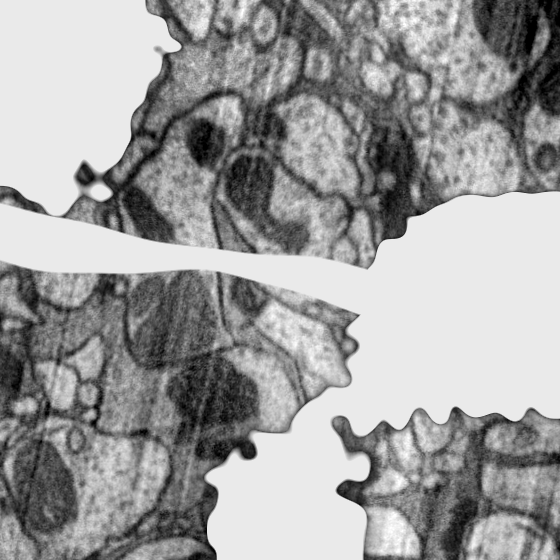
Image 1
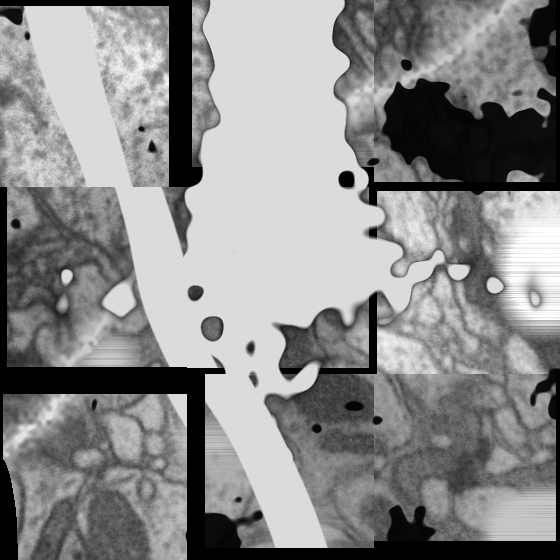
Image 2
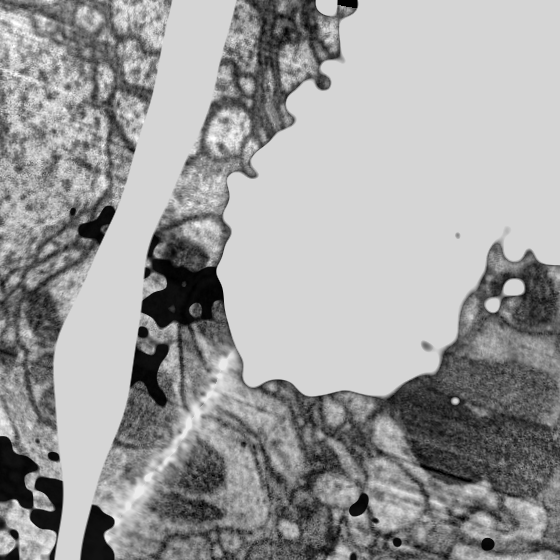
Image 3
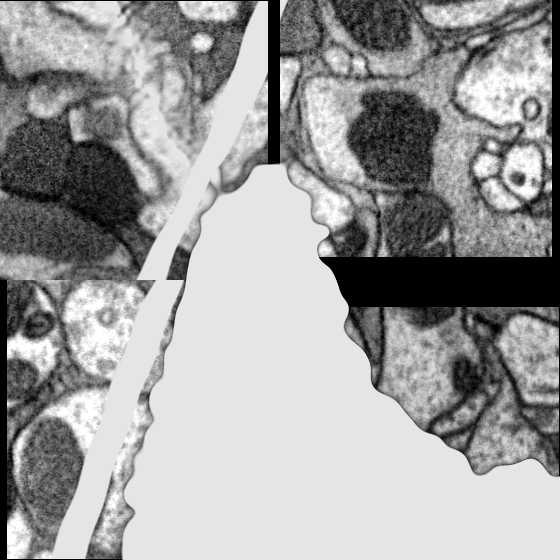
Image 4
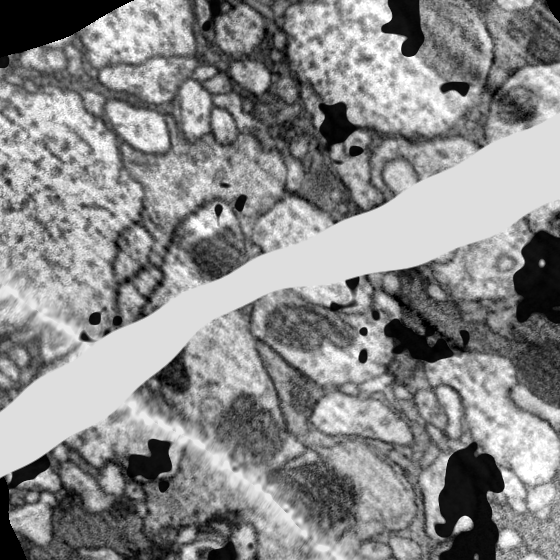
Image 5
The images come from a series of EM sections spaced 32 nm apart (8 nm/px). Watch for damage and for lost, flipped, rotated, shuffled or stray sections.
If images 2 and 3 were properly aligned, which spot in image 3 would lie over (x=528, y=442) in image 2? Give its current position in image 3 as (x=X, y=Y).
(x=376, y=546)

